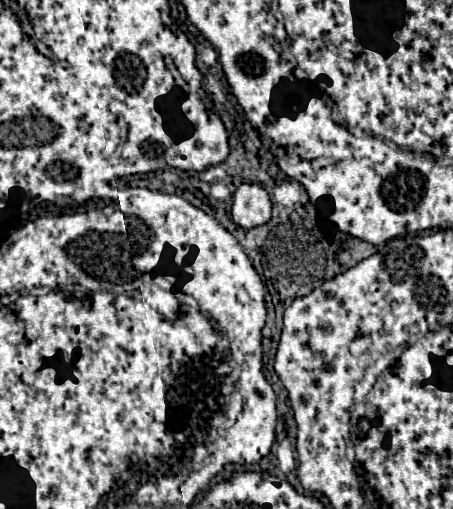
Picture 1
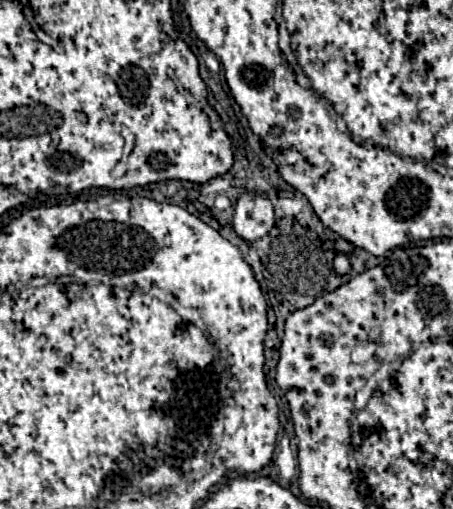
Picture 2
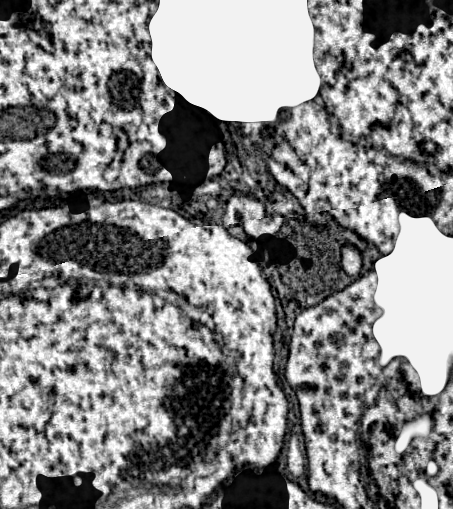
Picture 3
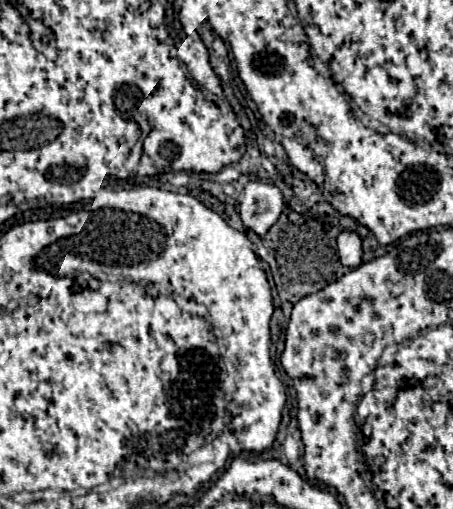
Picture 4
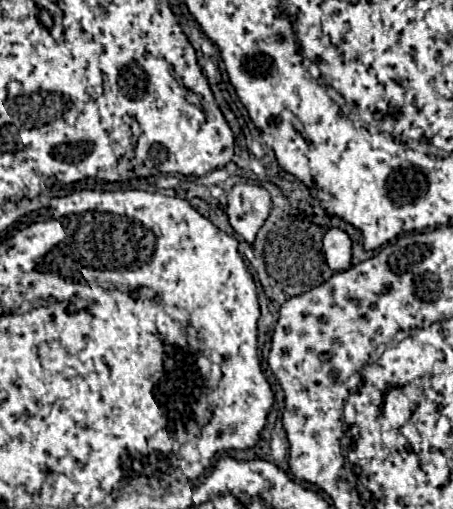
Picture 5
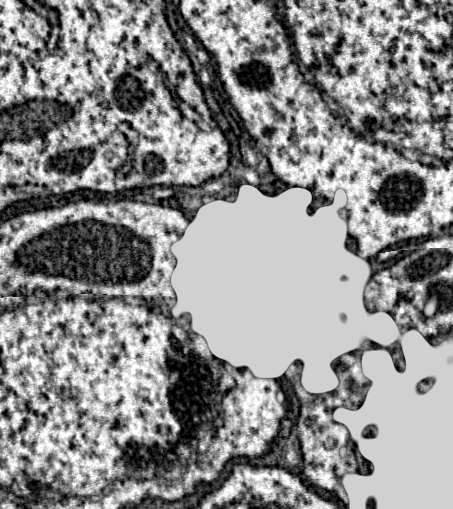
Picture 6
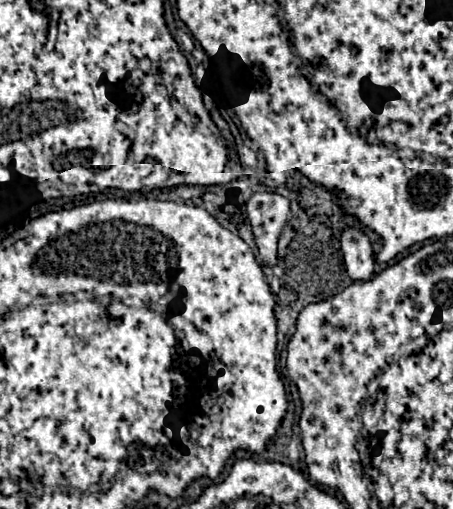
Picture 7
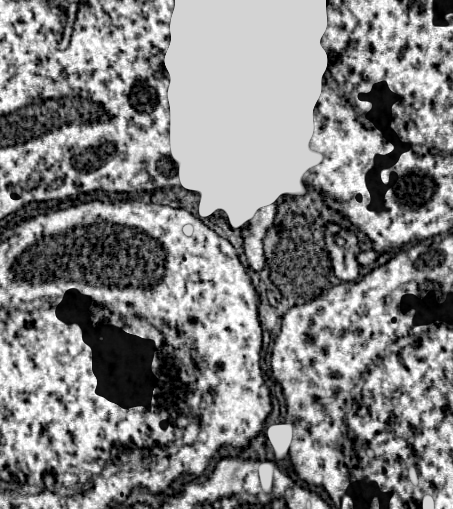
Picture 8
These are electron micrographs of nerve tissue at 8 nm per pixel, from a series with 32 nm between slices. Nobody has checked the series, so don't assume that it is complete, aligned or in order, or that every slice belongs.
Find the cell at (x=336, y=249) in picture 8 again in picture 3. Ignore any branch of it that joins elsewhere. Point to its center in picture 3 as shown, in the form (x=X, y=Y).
(x=352, y=261)

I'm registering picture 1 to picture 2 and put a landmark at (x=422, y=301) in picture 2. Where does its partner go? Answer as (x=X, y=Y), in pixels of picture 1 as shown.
(x=420, y=290)

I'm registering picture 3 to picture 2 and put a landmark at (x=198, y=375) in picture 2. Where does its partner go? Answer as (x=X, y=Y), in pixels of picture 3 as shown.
(x=208, y=373)

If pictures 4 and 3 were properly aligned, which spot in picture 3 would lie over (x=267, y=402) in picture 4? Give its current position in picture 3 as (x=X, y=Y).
(x=269, y=412)

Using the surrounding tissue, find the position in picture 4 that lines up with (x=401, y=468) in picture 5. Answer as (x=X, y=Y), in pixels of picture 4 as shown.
(x=414, y=466)

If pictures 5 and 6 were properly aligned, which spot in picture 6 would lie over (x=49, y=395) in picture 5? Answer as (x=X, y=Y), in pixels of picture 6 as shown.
(x=55, y=385)

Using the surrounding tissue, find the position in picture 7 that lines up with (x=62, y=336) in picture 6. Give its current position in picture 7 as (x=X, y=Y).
(x=65, y=335)

